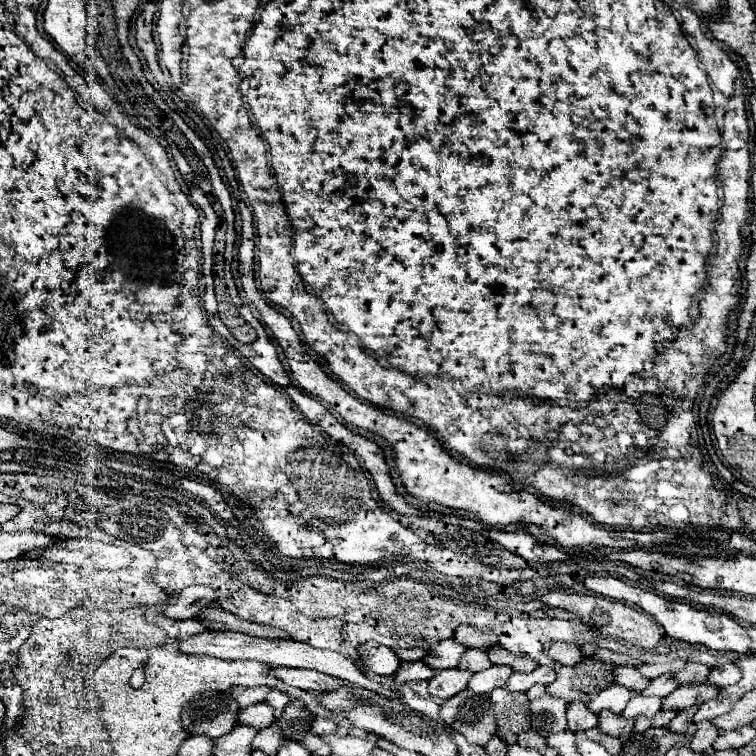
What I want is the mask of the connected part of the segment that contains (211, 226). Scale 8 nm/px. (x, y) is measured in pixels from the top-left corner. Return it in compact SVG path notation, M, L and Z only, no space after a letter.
M201 208L203 220L201 220L201 240L203 240L203 252L211 256L213 252L213 240L215 240L215 228L219 224L213 208Z

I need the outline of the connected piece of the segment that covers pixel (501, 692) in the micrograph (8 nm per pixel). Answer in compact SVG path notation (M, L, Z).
M495 688L491 692L491 706L497 720L495 736L501 738L507 746L517 742L521 732L529 730L529 702L523 692L507 692L505 688Z

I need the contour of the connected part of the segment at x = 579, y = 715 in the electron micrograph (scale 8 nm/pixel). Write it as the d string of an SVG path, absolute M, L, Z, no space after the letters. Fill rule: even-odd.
M573 702L567 706L567 728L571 732L585 732L595 726L597 714L591 714L591 710L583 702Z

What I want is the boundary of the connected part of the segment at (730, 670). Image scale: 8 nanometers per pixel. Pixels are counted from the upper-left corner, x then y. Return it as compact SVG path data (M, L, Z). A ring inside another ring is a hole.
M725 664L723 668L713 668L707 684L717 686L717 688L727 688L731 684L737 684L741 680L741 670L735 664Z

